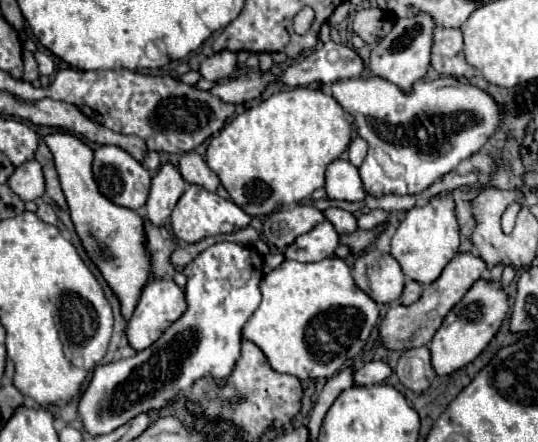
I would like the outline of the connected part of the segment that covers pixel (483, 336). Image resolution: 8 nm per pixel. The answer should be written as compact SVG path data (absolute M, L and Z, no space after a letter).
M477 280L469 292L461 298L459 304L453 306L453 310L445 316L441 328L437 330L437 334L431 340L431 362L433 362L433 370L439 376L447 376L459 368L463 368L465 364L473 362L483 348L491 342L491 338L499 332L503 318L509 310L509 302L507 302L507 292L489 280Z

